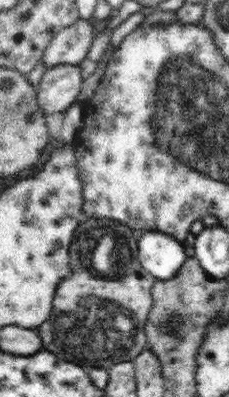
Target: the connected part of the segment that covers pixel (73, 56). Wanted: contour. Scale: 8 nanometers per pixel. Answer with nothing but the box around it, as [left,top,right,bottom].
[41,18,96,68]

